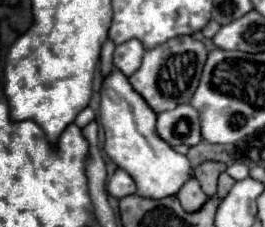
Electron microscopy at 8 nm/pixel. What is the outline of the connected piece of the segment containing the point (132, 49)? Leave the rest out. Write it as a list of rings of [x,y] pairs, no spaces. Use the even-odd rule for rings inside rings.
[[[127,40],[123,44],[119,44],[115,48],[115,56],[113,56],[113,66],[119,68],[125,76],[131,76],[139,66],[141,66],[141,58],[143,58],[143,44],[139,40]]]

